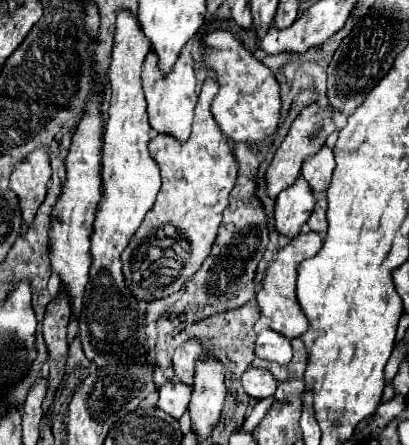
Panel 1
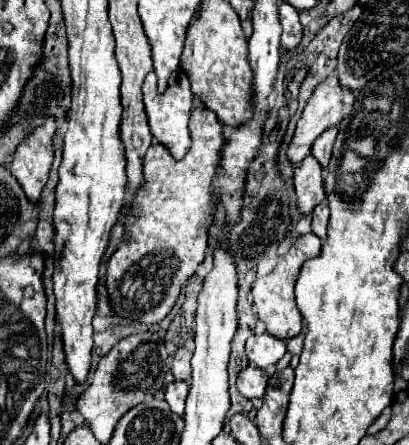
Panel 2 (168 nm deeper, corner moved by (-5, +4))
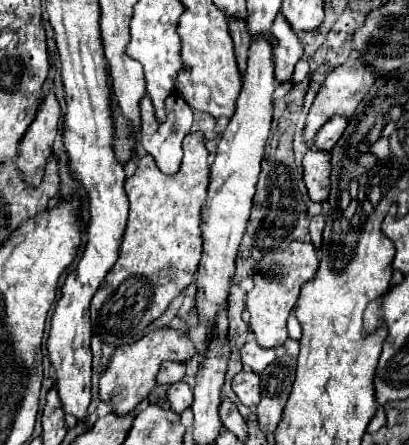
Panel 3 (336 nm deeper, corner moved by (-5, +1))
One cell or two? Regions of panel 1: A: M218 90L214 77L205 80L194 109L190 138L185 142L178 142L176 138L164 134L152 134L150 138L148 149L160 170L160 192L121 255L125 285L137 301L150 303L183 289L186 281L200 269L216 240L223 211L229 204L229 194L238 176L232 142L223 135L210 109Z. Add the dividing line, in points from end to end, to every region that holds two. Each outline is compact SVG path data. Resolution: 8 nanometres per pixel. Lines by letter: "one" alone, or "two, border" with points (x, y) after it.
A: one

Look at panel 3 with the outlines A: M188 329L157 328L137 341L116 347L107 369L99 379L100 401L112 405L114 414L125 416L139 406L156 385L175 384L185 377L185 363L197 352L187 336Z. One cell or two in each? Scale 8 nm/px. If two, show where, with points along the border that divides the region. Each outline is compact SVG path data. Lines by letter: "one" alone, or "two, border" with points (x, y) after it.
A: two, border (184, 363), (171, 360), (164, 361), (155, 376), (157, 383)

